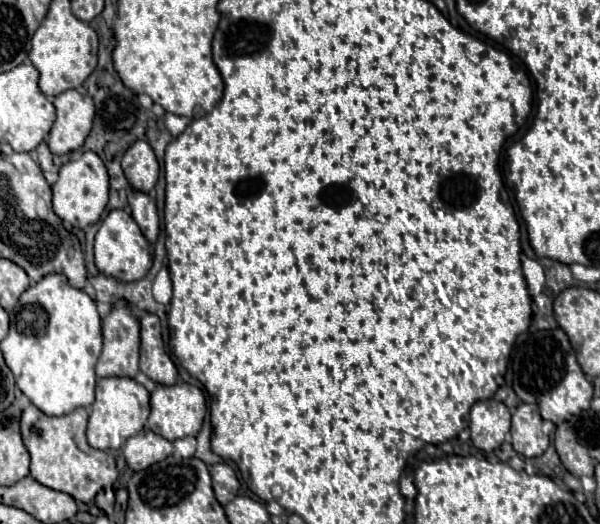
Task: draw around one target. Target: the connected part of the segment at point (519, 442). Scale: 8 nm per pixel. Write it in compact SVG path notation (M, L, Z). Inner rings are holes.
M519 404L513 412L513 424L511 424L511 436L513 436L513 448L525 458L537 458L541 456L547 446L549 438L541 432L543 418L533 404Z

